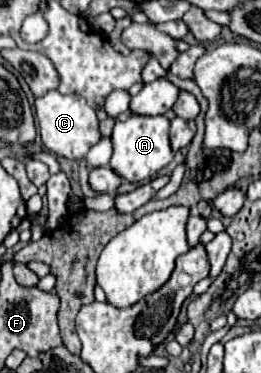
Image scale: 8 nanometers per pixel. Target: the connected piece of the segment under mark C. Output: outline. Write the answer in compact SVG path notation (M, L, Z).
M49 90L45 96L35 98L35 114L39 120L43 146L57 156L81 160L85 158L85 152L89 152L101 140L97 114L79 94L59 94L57 90Z

